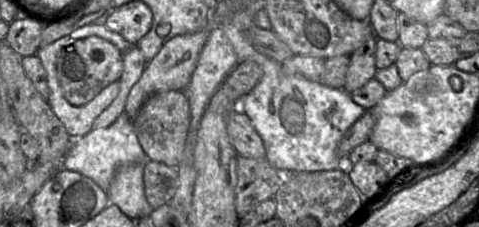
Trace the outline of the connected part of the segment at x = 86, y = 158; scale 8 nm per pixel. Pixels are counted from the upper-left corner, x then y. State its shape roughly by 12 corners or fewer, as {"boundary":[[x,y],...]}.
{"boundary":[[124,112],[71,140],[63,168],[107,190],[116,170],[145,163]]}

